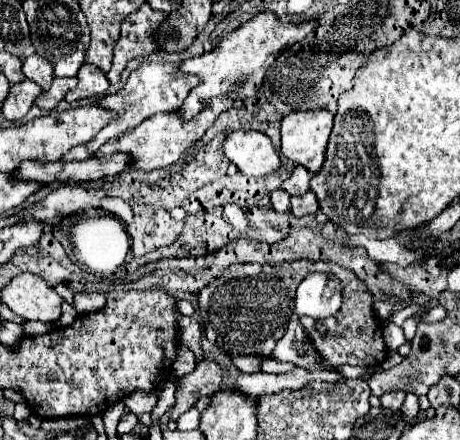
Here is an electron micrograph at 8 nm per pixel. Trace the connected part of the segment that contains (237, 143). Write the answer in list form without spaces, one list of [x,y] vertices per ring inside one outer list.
[[[238,129],[224,141],[226,157],[248,177],[264,177],[280,169],[280,157],[270,137],[260,131]]]

